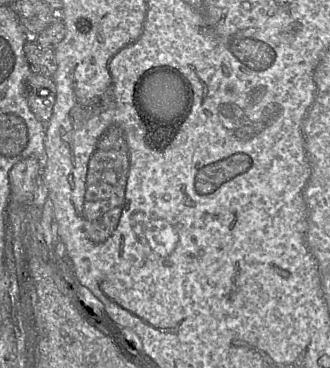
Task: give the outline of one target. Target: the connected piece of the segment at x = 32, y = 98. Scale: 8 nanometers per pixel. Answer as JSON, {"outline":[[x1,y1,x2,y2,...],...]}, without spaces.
{"outline":[[32,72,25,81,25,97,29,108,42,123,47,123,56,100,56,84,51,77]]}

